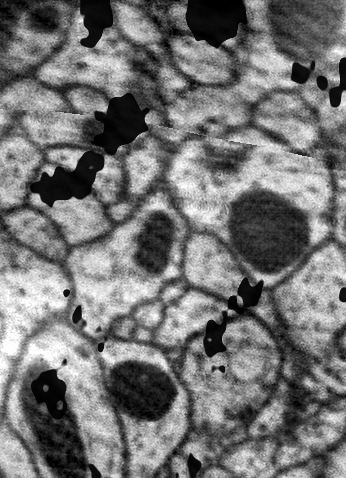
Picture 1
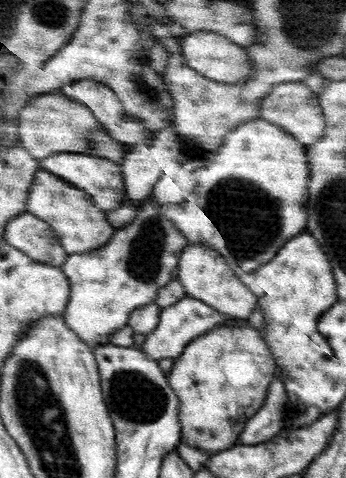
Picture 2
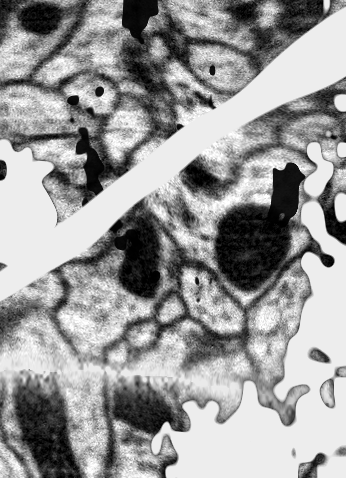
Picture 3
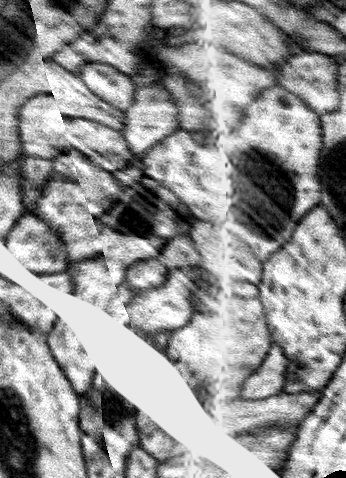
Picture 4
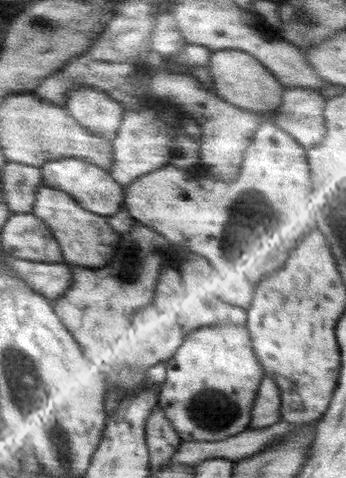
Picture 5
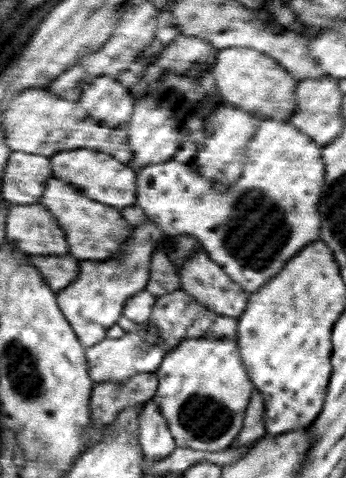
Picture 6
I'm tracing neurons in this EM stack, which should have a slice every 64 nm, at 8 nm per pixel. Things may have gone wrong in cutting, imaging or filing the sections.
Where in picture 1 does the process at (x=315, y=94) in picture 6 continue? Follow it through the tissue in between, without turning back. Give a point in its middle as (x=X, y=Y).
(x=286, y=114)

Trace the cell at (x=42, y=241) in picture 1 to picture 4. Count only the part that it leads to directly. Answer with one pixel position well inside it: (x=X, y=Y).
(x=32, y=244)

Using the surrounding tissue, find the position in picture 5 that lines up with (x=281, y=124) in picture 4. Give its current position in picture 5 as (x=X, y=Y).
(x=272, y=162)

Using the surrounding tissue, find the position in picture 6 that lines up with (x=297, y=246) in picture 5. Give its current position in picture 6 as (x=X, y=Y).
(x=298, y=255)

